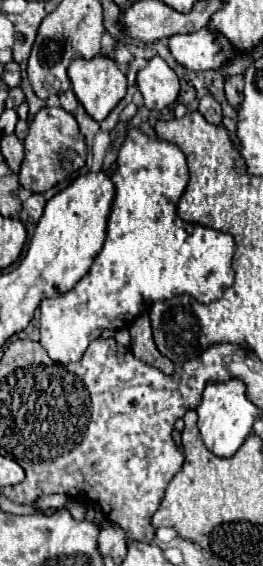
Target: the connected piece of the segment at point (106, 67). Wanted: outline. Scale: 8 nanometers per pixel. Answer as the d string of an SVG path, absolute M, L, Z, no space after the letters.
M102 55L94 57L94 59L76 59L76 61L72 61L72 65L68 67L68 77L72 81L72 91L76 93L78 101L82 103L82 107L86 109L86 113L94 121L104 121L108 117L108 113L126 95L126 77L124 77L124 73L116 67L116 63L112 59L102 57Z

